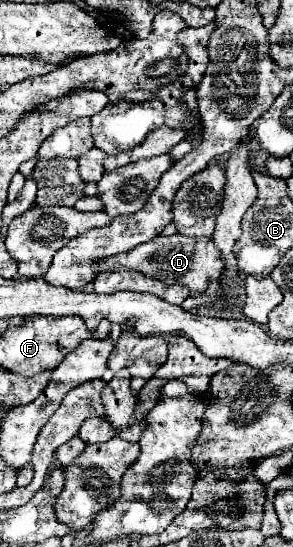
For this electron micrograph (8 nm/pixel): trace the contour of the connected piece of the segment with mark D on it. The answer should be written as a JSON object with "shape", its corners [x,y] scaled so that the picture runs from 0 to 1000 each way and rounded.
{"shape":[[[532,430],[526,437],[430,459],[430,463],[403,463],[389,470],[369,473],[341,473],[328,481],[334,499],[355,495],[382,495],[403,488],[430,488],[451,495],[471,495],[498,506],[539,510],[567,521],[628,521],[655,532],[655,539],[683,539],[689,532],[703,532],[710,517],[730,510],[751,510],[758,503],[758,477],[744,473],[744,452],[730,452],[724,437],[635,437],[628,430]]]}

